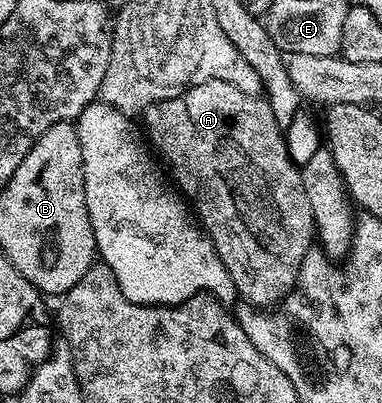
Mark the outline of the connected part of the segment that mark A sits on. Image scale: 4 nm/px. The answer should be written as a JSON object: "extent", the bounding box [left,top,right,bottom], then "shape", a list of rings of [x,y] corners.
{"extent":[142,79,316,309],"shape":[[[213,79],[174,98],[150,104],[142,121],[147,140],[170,169],[171,180],[185,198],[194,201],[193,210],[232,277],[235,292],[258,309],[268,309],[285,300],[297,286],[299,269],[316,232],[301,168],[290,157],[289,144],[270,103],[263,96],[236,89],[230,82]]]}

